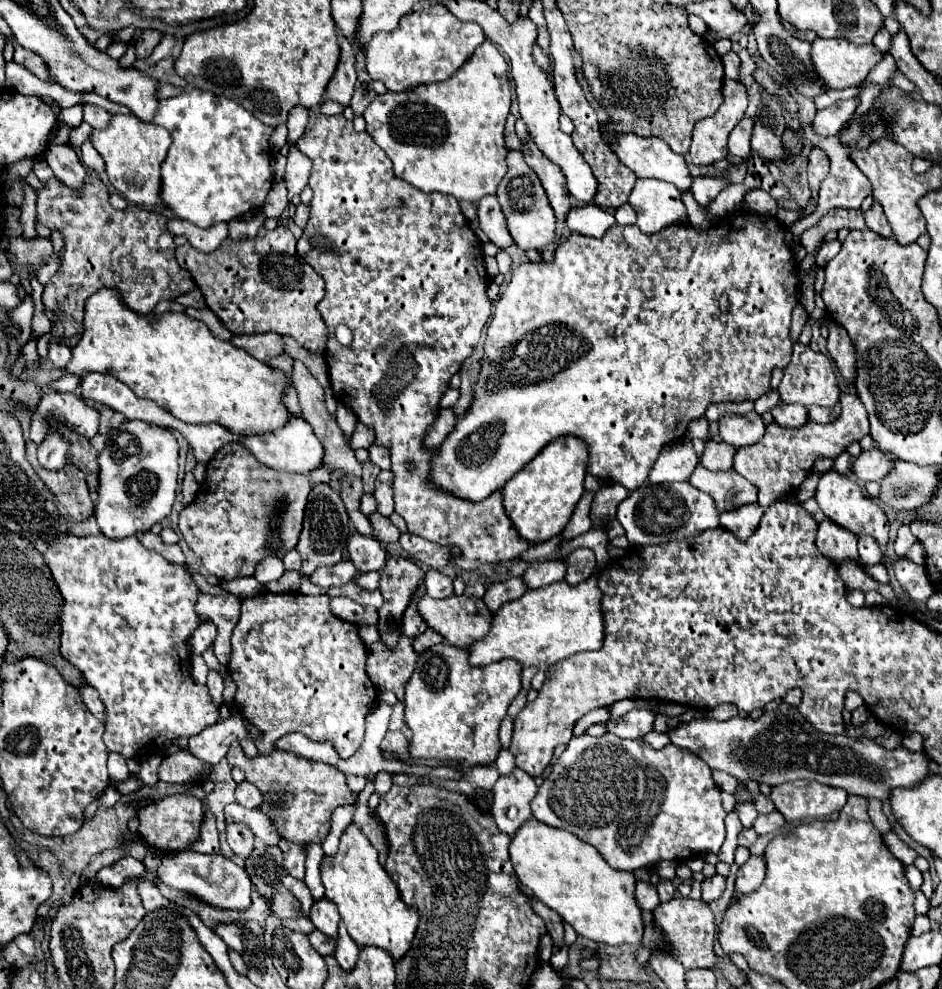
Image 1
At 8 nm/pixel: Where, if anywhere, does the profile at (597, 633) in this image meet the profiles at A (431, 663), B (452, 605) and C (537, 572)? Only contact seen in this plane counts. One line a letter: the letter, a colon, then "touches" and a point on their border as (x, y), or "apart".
A: touches (493, 662)
B: touches (487, 632)
C: touches (546, 585)

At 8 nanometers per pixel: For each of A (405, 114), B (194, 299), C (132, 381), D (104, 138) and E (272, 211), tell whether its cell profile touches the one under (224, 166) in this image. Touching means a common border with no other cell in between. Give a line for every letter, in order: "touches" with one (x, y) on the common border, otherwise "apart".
A: apart
B: apart
C: apart
D: touches (163, 160)
E: touches (267, 194)

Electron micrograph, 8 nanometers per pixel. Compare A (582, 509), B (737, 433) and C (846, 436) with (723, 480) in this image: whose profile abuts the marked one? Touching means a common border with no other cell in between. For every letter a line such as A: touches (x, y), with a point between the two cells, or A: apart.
A: apart
B: apart
C: touches (747, 481)

